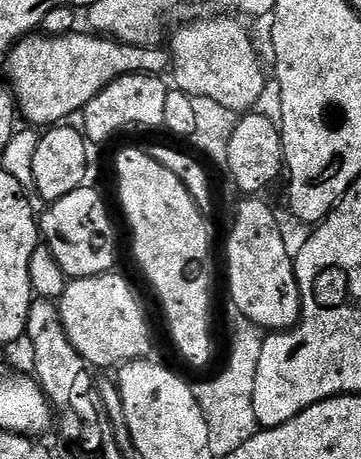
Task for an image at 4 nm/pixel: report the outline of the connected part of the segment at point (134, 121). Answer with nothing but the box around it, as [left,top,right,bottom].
[82,74,169,145]

